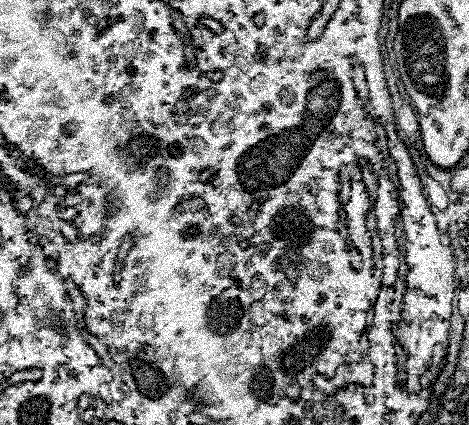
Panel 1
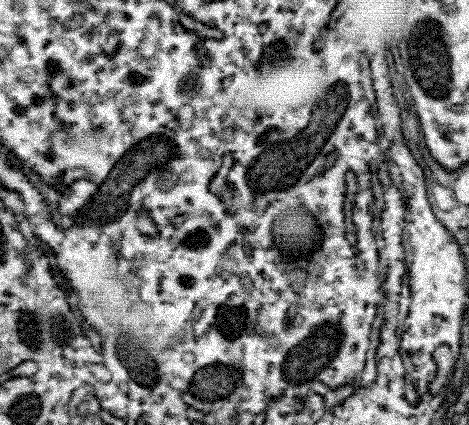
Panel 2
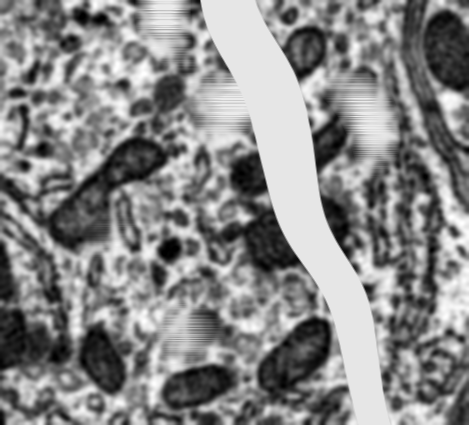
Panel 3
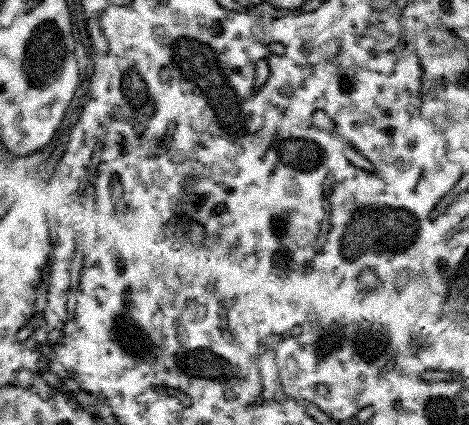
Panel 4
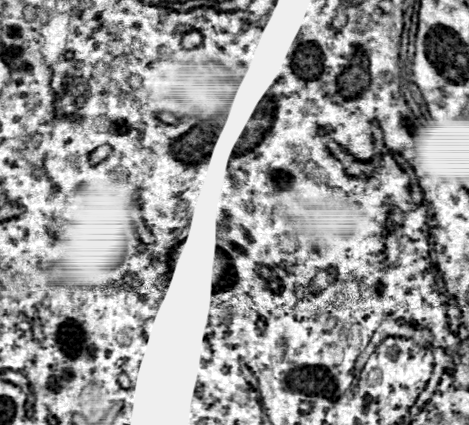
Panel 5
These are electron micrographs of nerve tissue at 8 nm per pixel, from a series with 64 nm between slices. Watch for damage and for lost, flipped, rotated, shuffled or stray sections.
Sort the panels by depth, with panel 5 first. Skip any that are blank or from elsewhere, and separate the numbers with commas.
5, 4, 3, 2, 1

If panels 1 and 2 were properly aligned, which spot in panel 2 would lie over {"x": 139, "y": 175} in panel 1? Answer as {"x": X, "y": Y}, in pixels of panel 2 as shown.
{"x": 146, "y": 180}

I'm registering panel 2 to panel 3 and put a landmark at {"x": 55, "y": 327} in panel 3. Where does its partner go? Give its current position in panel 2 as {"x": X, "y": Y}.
{"x": 77, "y": 320}

